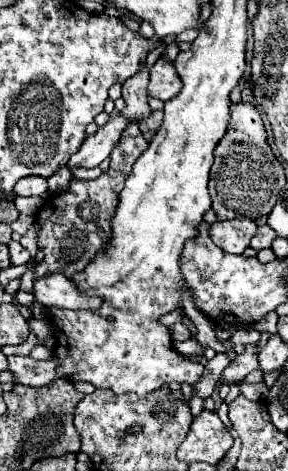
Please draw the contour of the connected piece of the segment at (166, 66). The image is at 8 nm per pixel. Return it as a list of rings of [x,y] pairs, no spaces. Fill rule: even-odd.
[[[159,58],[151,68],[151,82],[149,82],[149,96],[155,96],[163,102],[173,98],[181,90],[181,78],[177,78],[177,70],[173,62],[167,58]]]

